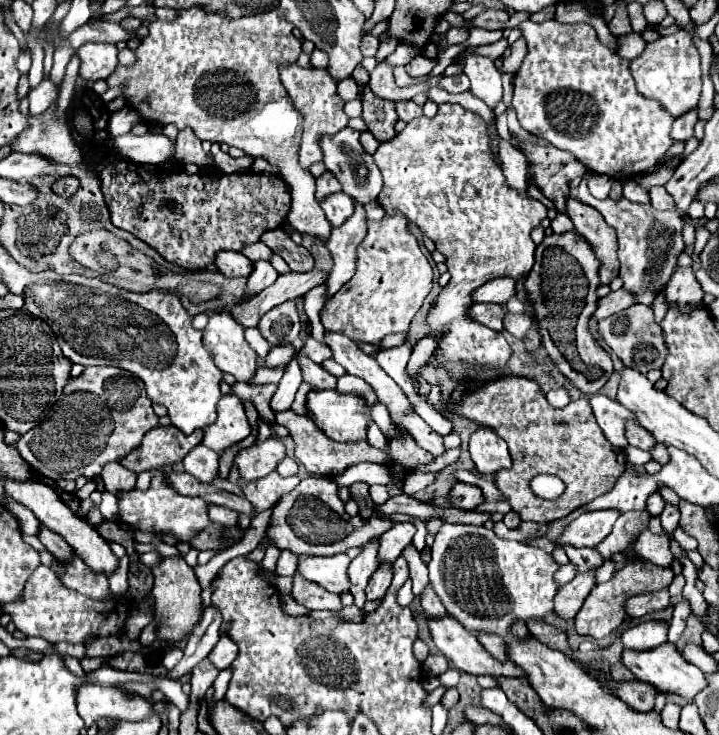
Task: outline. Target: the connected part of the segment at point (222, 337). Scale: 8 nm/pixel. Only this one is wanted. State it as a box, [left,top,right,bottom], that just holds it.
[203,306,255,382]

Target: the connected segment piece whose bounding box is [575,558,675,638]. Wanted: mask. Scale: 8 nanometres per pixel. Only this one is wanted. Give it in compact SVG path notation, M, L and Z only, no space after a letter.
M635 558L633 562L629 562L627 566L623 566L621 570L615 572L615 576L609 582L599 584L585 600L583 608L579 610L579 614L575 616L575 624L577 624L577 632L579 634L587 634L593 638L605 638L609 636L615 628L621 626L621 622L627 618L625 612L625 604L629 598L633 596L643 596L643 594L653 594L653 592L661 592L665 588L671 586L675 574L673 570L667 566L657 566L649 560L643 558Z

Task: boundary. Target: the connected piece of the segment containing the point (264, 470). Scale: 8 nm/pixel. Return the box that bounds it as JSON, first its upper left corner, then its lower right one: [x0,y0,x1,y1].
[235,438,285,480]

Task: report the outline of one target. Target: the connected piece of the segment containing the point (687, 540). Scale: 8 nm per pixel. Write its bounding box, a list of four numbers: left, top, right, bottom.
[673,528,697,550]

